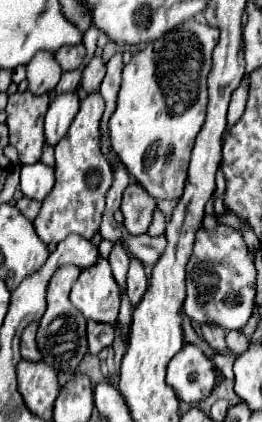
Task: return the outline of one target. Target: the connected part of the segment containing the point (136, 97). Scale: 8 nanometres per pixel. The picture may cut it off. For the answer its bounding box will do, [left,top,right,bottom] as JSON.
[108,19,218,199]

